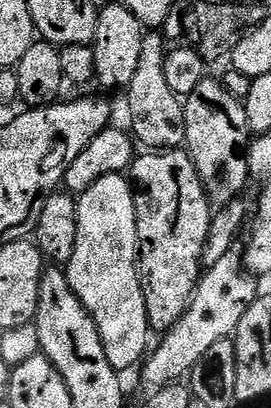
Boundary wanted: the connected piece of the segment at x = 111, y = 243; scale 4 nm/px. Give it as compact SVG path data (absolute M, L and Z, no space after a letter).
M124 173L106 175L79 194L76 210L78 243L74 243L74 255L70 255L66 266L68 282L98 327L110 367L125 371L137 364L137 368L149 352L150 330L140 286L134 186Z

